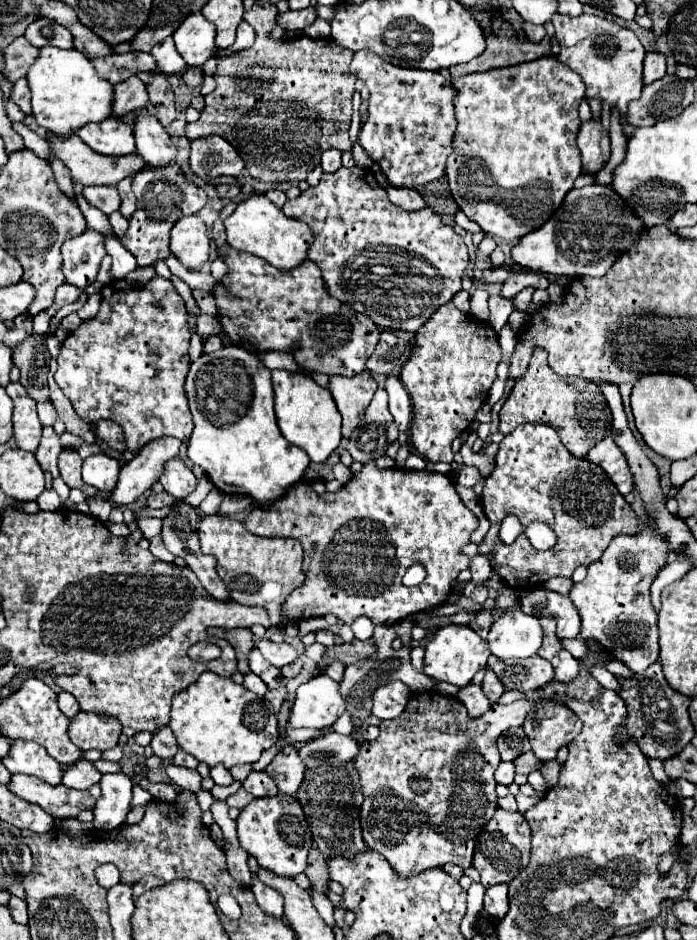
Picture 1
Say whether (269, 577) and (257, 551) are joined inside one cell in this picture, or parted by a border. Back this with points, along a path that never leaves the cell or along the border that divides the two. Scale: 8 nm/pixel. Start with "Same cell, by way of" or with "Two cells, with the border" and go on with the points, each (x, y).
Same cell, by way of (261, 578)

